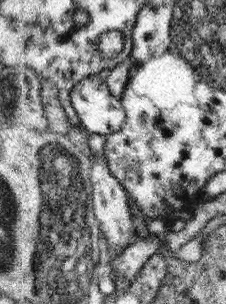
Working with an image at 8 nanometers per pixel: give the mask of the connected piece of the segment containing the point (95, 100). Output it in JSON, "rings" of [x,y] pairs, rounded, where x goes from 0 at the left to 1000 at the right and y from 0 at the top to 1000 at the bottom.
{"rings":[[[434,243],[336,280],[319,329],[367,414],[403,438],[487,447],[531,434],[566,405],[566,365],[540,322],[496,303],[478,263]]]}

